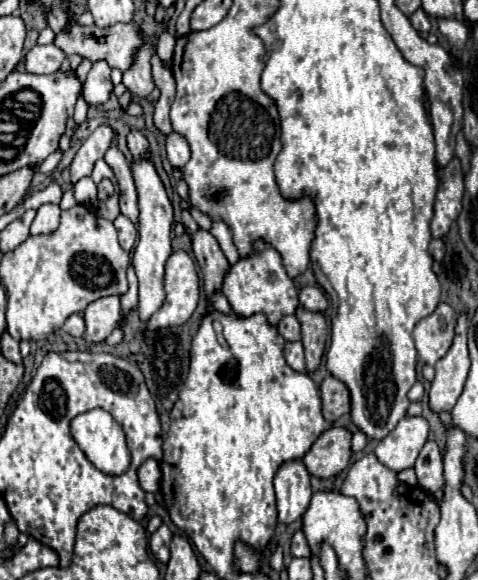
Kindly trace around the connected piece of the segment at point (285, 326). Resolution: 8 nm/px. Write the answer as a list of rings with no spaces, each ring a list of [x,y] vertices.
[[[292,314],[292,316],[282,318],[280,324],[278,324],[278,332],[280,332],[288,342],[296,342],[296,340],[300,340],[300,324],[298,324],[296,316]]]

